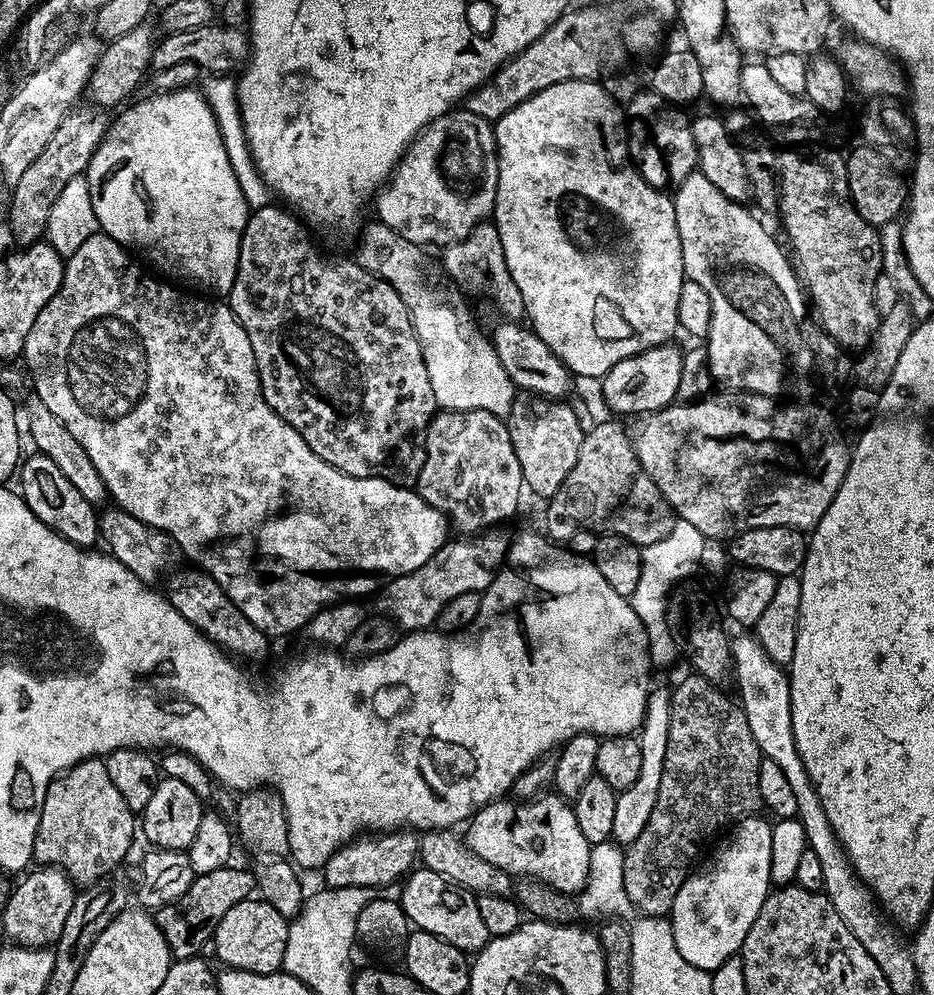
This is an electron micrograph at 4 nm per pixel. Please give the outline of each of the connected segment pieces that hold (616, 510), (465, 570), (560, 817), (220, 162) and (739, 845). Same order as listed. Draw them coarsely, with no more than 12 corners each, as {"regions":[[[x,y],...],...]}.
{"regions":[[[612,420],[584,434],[574,470],[547,501],[564,519],[631,544],[677,522]],[[490,528],[387,581],[387,615],[431,629],[446,602],[484,593],[508,558]],[[559,794],[494,800],[467,821],[470,851],[569,894],[592,845]],[[199,87],[90,158],[103,235],[212,298],[250,215]],[[772,824],[731,825],[672,903],[674,946],[712,973],[773,887]]]}

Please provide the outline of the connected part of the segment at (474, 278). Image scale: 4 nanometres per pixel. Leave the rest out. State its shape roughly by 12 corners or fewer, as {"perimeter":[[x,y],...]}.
{"perimeter":[[495,223],[443,245],[444,272],[516,322],[524,316]]}

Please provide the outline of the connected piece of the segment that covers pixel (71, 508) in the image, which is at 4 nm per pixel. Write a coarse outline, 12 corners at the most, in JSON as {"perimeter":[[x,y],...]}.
{"perimeter":[[25,455],[18,491],[33,514],[85,550],[97,509],[50,458]]}

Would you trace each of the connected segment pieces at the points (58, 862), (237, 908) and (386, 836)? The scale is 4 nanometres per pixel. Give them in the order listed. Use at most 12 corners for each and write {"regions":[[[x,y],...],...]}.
{"regions":[[[104,760],[50,782],[32,859],[87,886],[120,868],[137,817]],[[262,899],[216,927],[221,965],[254,974],[286,964],[289,921]],[[409,829],[360,836],[322,869],[332,889],[380,889],[418,857]]]}

